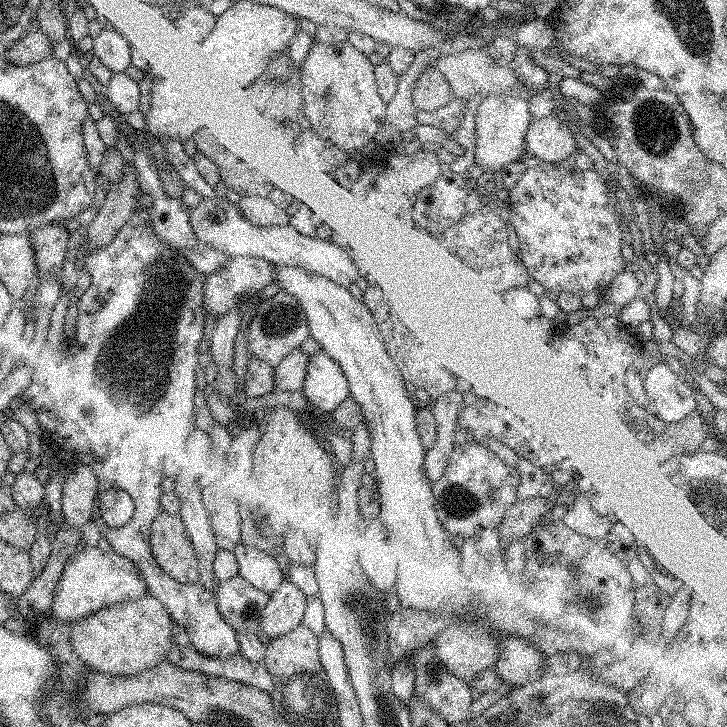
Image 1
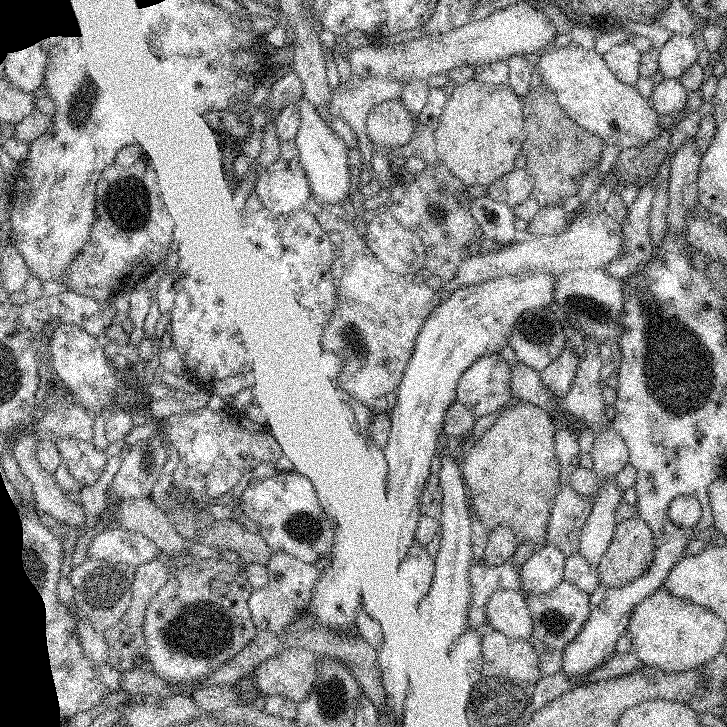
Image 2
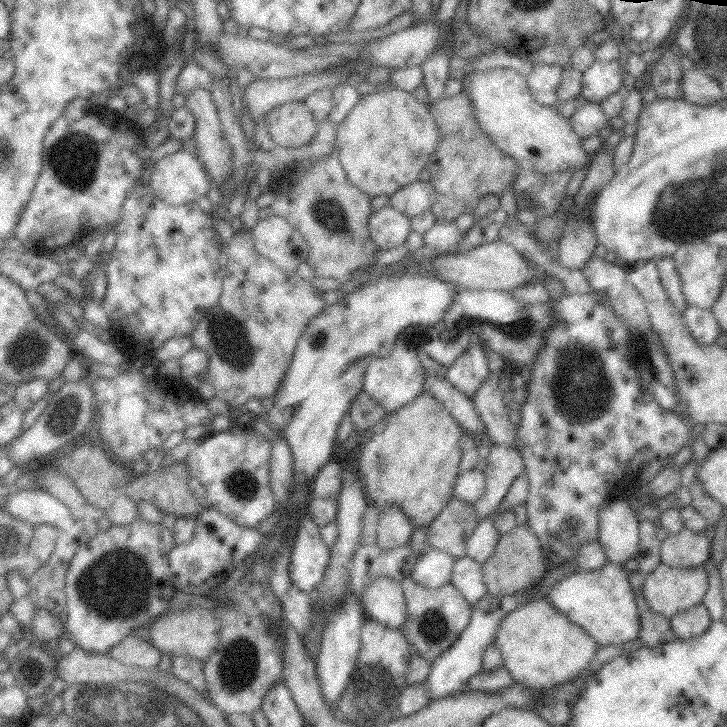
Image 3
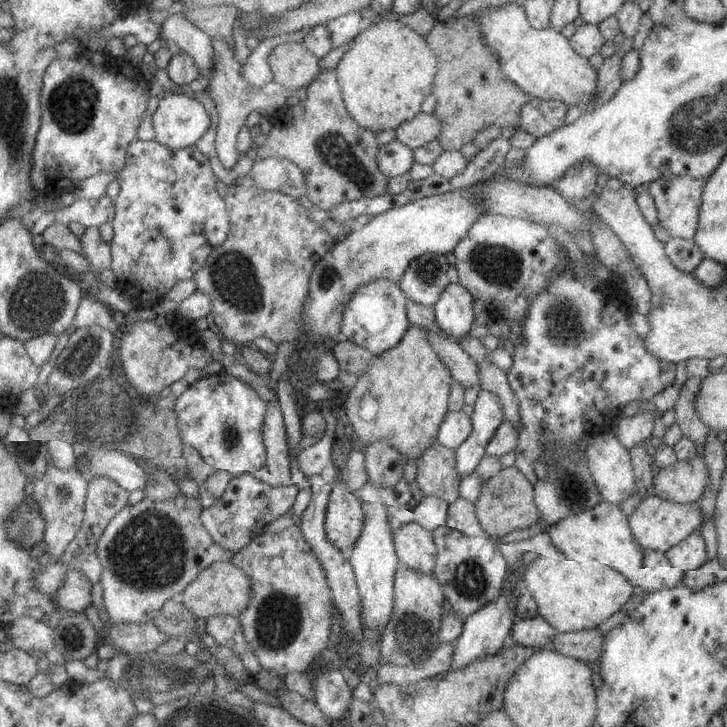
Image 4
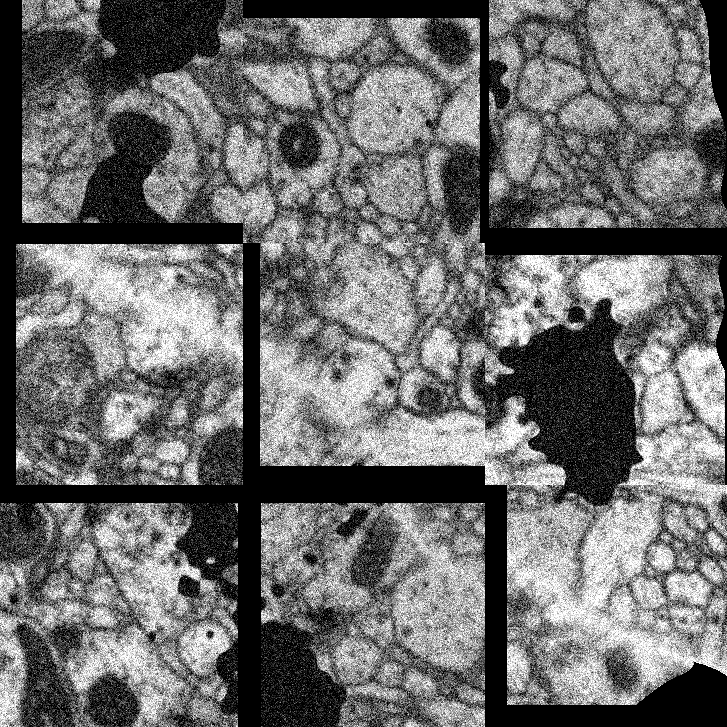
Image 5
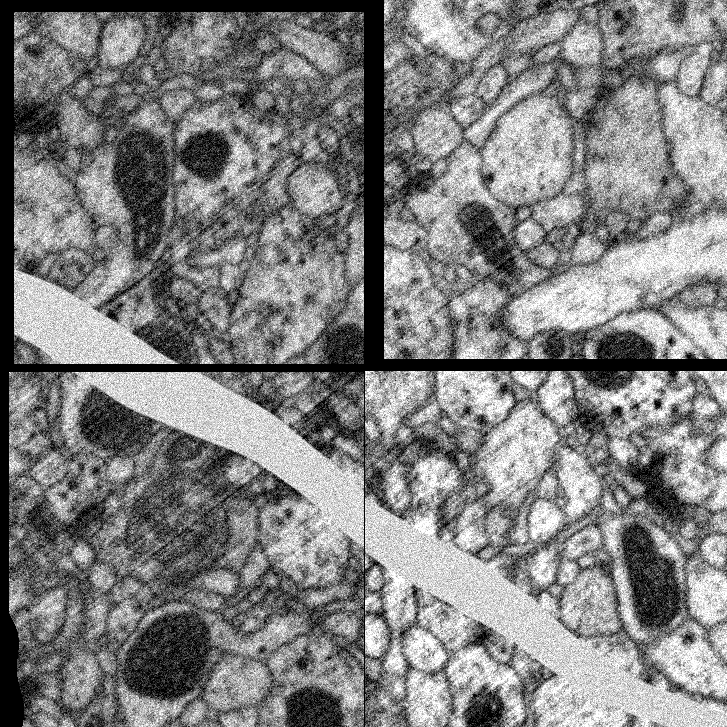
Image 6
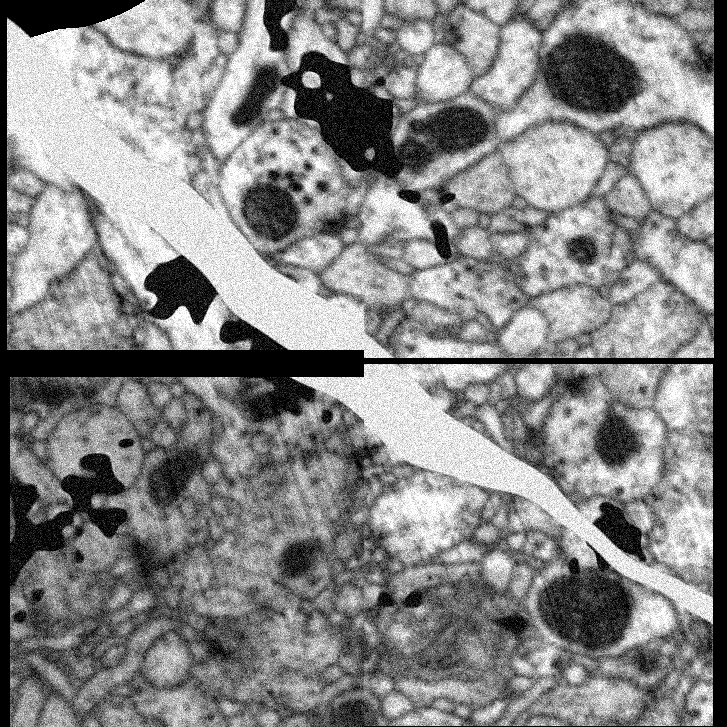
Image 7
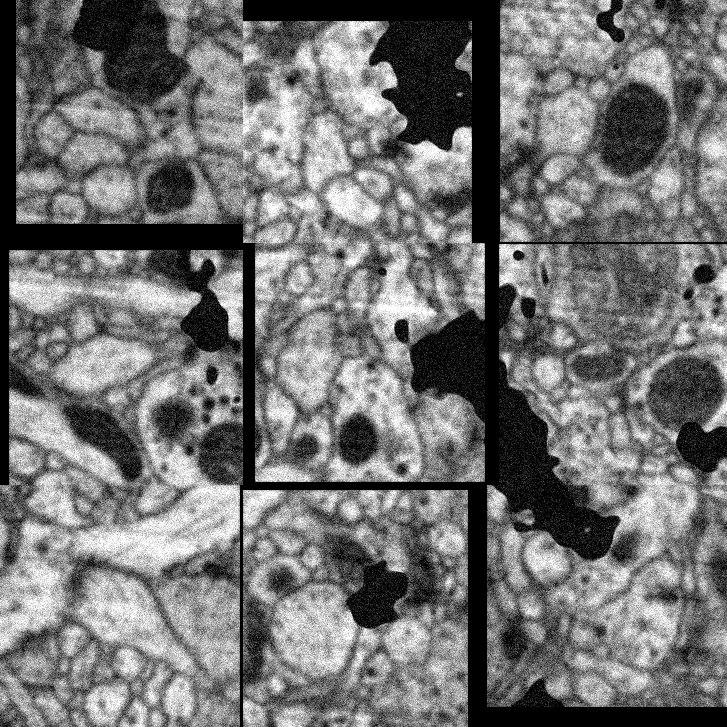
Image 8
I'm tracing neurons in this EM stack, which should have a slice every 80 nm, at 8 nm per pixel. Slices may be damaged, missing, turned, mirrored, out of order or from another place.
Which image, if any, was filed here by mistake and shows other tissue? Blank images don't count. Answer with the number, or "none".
none

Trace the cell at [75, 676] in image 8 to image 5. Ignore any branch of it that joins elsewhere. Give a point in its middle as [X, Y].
[674, 517]

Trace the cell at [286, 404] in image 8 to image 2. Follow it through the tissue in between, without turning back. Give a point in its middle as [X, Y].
[557, 377]

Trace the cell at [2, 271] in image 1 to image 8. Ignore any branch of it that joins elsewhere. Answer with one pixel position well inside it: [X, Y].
[46, 492]

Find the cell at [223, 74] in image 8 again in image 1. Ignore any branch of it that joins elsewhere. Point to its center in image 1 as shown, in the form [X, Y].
[131, 638]

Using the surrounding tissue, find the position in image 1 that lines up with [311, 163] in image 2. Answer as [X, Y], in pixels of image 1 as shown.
[520, 123]

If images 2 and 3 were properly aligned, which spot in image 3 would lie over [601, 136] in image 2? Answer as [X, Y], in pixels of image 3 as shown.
[511, 156]

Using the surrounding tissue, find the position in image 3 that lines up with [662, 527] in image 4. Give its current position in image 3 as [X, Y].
[667, 593]

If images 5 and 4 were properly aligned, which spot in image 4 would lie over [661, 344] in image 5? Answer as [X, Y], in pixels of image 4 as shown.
[694, 263]

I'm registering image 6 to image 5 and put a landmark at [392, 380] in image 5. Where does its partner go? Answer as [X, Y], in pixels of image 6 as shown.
[505, 384]

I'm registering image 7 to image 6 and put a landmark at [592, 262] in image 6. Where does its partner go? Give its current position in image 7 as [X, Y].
[169, 337]

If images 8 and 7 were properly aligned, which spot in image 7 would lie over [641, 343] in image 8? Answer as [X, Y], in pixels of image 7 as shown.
[380, 671]

